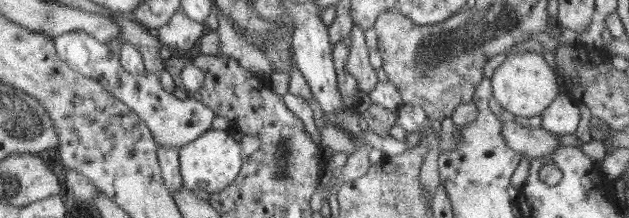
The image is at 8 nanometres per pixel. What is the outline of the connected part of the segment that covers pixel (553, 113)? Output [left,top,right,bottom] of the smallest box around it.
[541,94,581,138]

